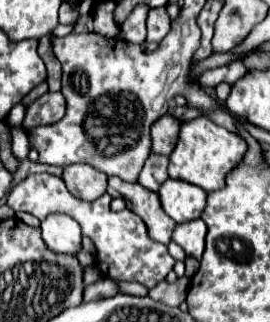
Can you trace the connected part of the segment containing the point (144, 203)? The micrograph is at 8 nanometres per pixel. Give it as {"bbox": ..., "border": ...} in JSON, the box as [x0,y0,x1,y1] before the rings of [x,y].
{"bbox":[108,177,174,245],"border":[[[118,177],[108,179],[108,195],[110,197],[122,197],[130,201],[128,209],[141,217],[146,223],[150,239],[168,245],[172,231],[174,231],[174,221],[162,211],[160,199],[156,193],[150,193],[138,183],[126,183]]]}

